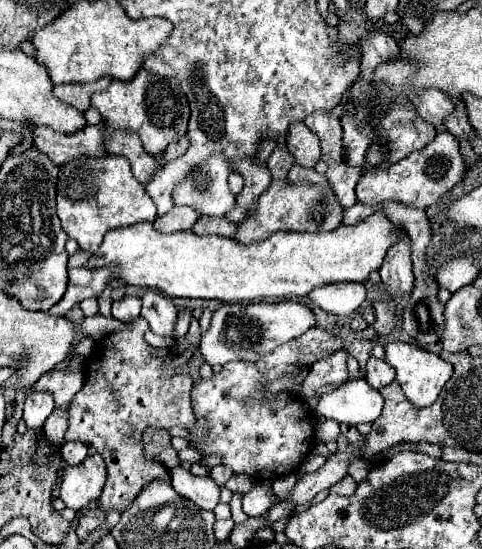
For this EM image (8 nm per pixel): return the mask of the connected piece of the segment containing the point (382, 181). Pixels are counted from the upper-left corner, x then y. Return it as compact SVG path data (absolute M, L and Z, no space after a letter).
M438 132L436 138L422 150L412 152L410 156L402 158L386 170L380 170L376 174L364 174L356 186L356 196L358 202L368 206L378 206L382 202L392 200L414 208L428 208L430 204L438 202L444 194L448 194L462 180L464 172L466 164L460 154L458 140L450 132Z

